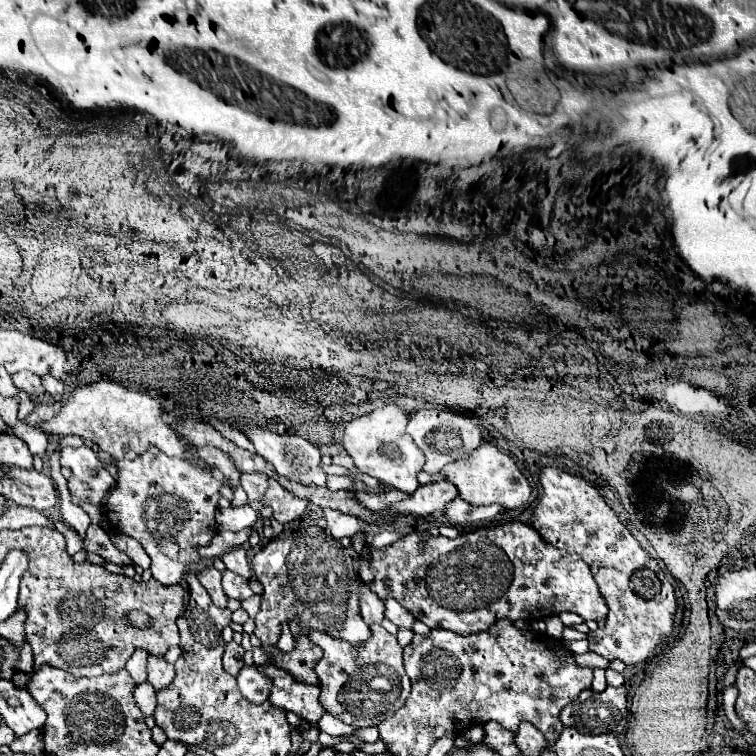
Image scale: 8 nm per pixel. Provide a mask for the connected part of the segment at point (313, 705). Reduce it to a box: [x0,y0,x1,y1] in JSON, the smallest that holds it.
[258,664,326,724]

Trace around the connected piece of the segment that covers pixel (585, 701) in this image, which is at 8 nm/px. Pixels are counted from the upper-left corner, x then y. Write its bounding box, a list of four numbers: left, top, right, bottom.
[560,686,628,734]

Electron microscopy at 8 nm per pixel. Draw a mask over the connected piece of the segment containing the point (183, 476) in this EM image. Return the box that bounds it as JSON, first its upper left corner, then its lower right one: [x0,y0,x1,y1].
[102,448,220,584]

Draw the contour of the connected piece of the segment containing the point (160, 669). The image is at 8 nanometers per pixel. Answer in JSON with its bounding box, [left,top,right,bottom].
[148,656,174,690]

